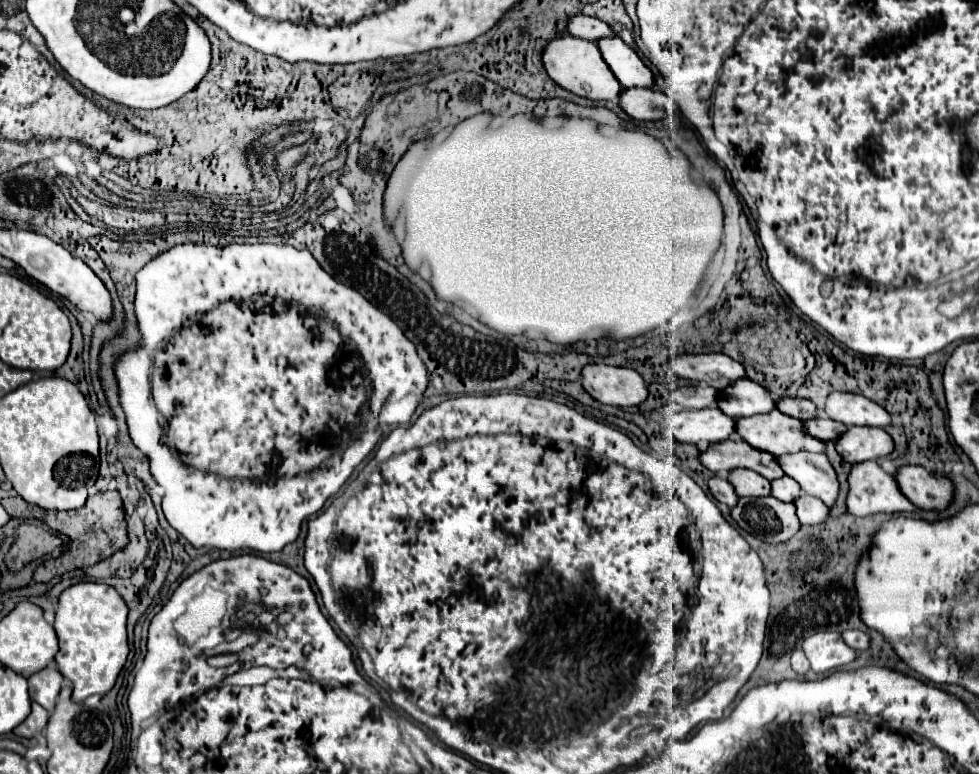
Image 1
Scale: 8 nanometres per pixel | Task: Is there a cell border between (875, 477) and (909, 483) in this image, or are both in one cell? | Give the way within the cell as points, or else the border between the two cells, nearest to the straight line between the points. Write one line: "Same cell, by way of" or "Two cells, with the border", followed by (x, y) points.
Two cells, with the border (893, 475), (899, 484), (902, 494), (905, 494), (906, 498), (914, 506), (917, 506), (917, 509)

